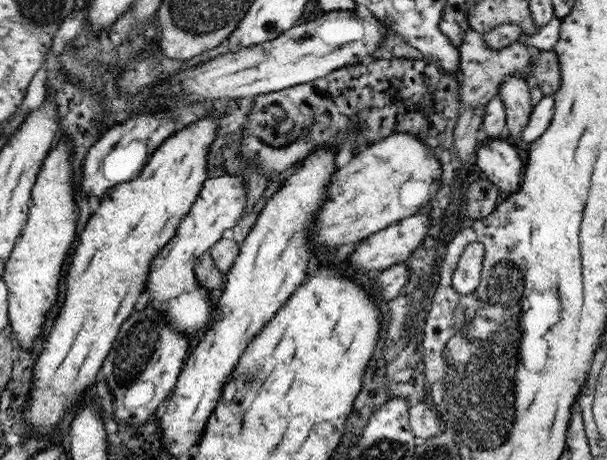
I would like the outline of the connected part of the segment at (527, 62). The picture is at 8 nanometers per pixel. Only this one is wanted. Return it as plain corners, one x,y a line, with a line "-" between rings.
472,28
464,34
462,43
458,47
460,52
460,101
459,114
463,114
467,108
479,108
479,105
485,105
500,90
503,81
508,76
514,74
524,76
530,72
534,64
535,53
539,51
536,47
529,44
529,40
523,43
519,40
509,44
500,50
488,47
484,38

